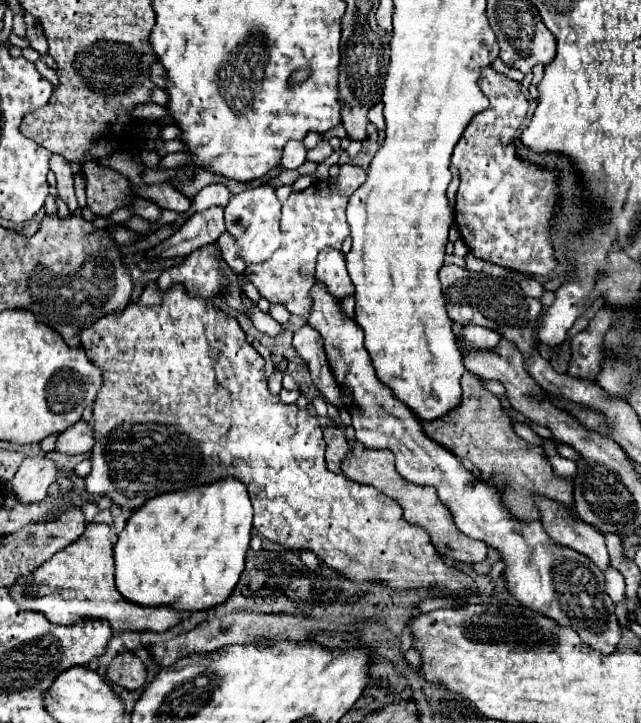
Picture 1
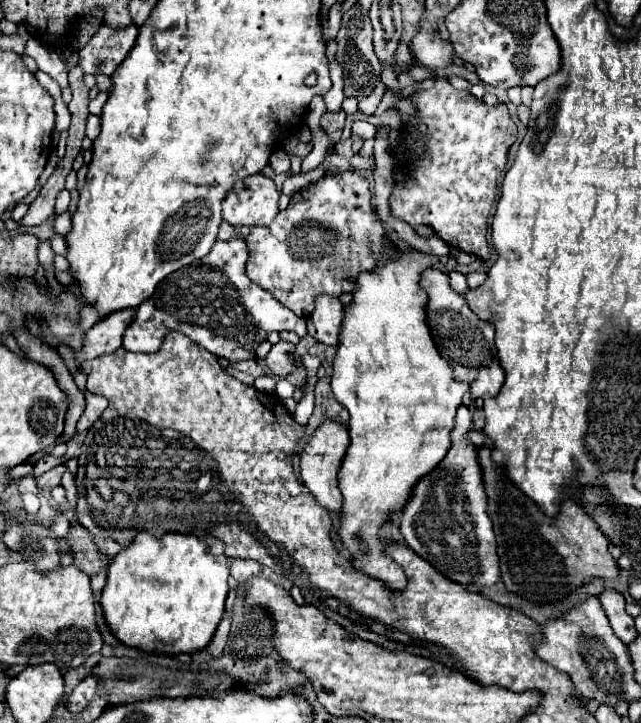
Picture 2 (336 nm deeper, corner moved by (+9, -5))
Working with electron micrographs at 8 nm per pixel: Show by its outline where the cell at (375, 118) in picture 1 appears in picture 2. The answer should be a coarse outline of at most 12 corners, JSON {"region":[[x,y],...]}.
{"region":[[355,121],[351,133],[359,139],[373,139],[375,125]]}

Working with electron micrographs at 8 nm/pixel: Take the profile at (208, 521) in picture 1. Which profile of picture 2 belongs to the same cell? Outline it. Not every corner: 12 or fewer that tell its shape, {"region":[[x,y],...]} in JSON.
{"region":[[141,531],[99,605],[127,647],[209,645],[225,613],[215,537]]}

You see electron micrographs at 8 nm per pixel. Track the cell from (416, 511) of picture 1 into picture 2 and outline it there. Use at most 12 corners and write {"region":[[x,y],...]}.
{"region":[[325,421],[299,453],[303,485],[339,513],[347,427]]}

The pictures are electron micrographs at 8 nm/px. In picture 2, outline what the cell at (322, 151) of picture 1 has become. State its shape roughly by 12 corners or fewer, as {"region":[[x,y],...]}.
{"region":[[277,149],[269,158],[275,173],[290,170],[290,156]]}

